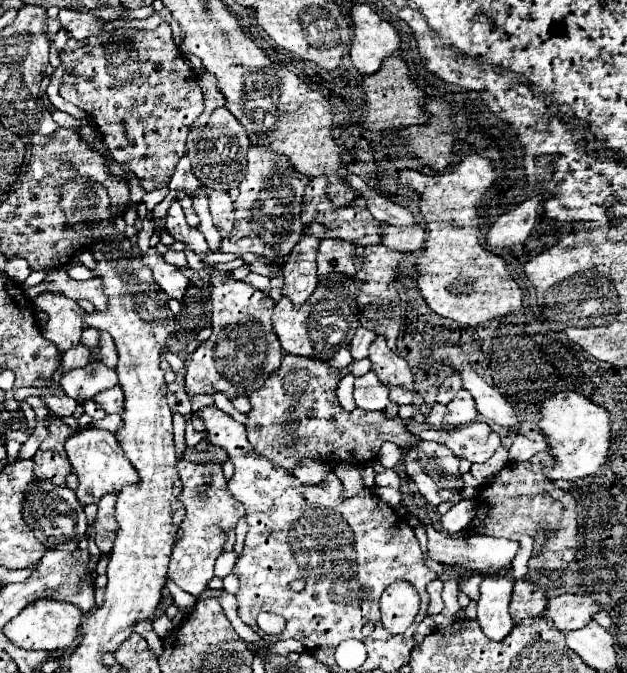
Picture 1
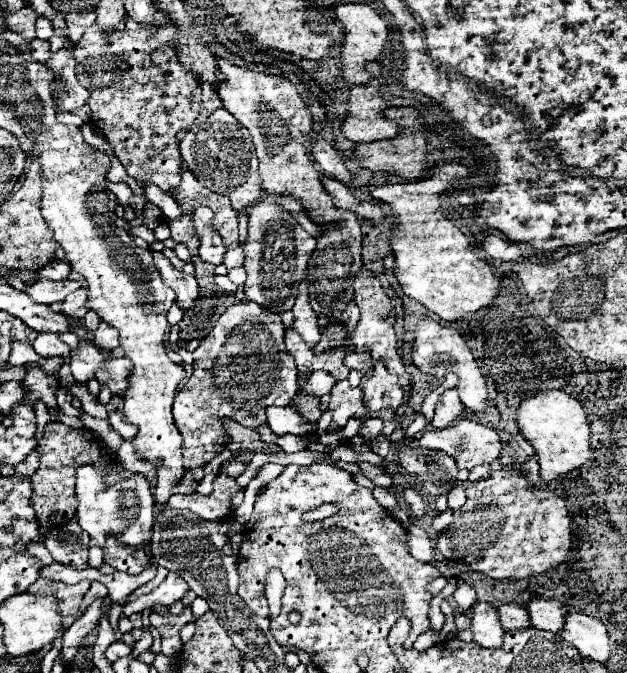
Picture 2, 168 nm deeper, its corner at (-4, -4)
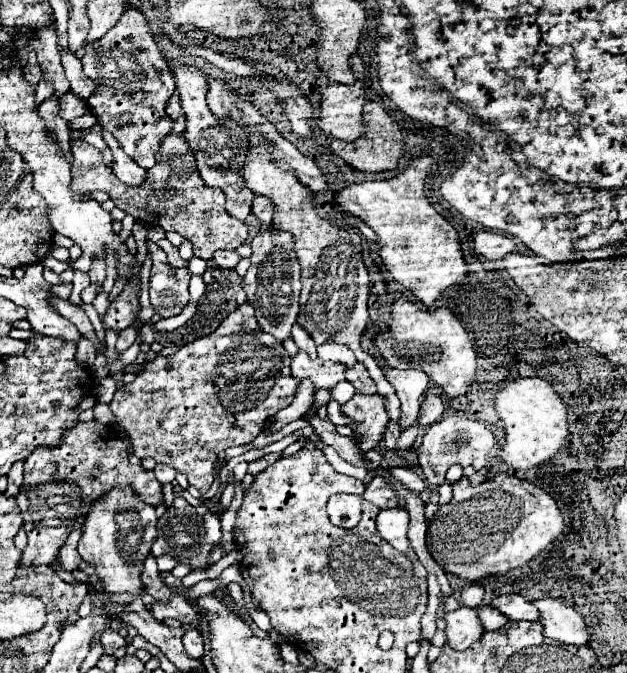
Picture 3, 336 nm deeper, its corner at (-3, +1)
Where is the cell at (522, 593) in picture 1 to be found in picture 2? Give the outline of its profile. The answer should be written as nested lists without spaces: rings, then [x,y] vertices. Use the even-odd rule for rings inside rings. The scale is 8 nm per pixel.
[[[502,604],[498,606],[498,614],[500,614],[500,622],[504,626],[504,630],[522,630],[530,626],[530,616],[526,612],[526,606],[520,604]]]

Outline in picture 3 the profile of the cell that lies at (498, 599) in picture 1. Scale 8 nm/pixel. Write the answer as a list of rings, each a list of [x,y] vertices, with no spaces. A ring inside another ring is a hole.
[[[459,607],[457,611],[451,611],[445,615],[445,645],[449,645],[455,651],[463,651],[471,647],[481,635],[483,627],[477,619],[477,609]]]

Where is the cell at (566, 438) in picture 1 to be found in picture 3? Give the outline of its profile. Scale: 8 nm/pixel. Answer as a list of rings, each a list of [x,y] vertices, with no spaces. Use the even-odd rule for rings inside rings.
[[[525,377],[507,383],[495,393],[493,401],[497,415],[505,425],[505,445],[501,449],[501,459],[511,467],[533,467],[545,459],[551,459],[569,437],[567,407],[545,379]]]

